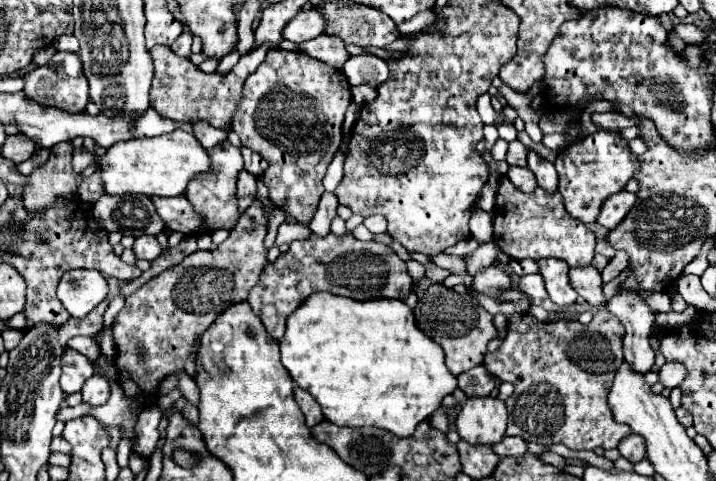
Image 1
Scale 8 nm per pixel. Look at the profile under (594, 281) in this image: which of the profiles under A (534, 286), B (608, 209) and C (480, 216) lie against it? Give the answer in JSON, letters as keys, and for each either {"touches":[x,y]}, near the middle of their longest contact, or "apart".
{"A":"apart","B":"apart","C":"apart"}

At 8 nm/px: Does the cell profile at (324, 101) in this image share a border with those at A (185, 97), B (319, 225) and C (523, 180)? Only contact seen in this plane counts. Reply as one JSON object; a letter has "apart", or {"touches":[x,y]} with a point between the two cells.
{"A":{"touches":[244,83]},"B":{"touches":[316,207]},"C":"apart"}

